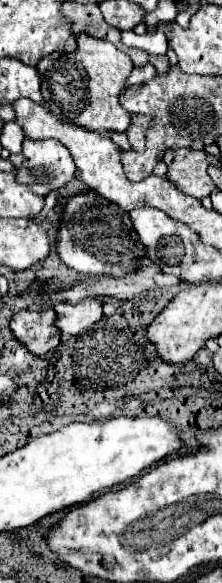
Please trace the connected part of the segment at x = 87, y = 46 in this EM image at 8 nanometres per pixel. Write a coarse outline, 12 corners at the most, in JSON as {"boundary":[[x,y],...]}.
{"boundary":[[110,41],[36,65],[48,109],[90,131],[126,131],[134,67]]}

